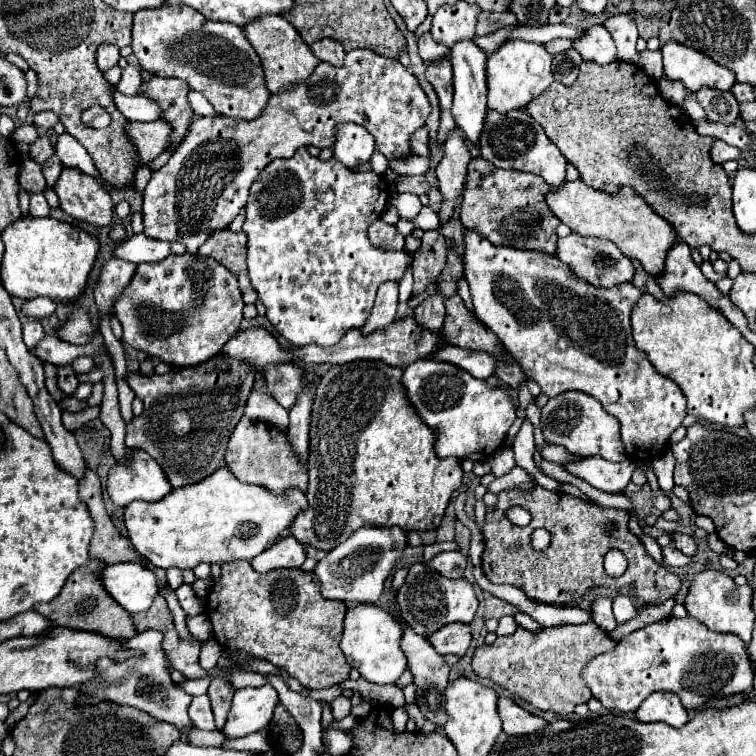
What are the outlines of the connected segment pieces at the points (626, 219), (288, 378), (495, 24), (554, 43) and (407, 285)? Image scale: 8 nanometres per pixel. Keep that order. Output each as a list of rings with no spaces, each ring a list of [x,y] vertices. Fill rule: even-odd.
[[[568,181],[560,189],[552,189],[546,201],[552,213],[572,231],[590,237],[604,237],[616,243],[626,257],[638,259],[650,275],[662,273],[666,251],[676,241],[676,233],[672,233],[672,227],[652,213],[652,209],[648,209],[630,187],[620,187],[618,195],[608,197],[608,193],[594,191],[584,181]]]
[[[280,363],[280,365],[266,365],[264,367],[268,393],[284,409],[290,409],[302,391],[302,373],[304,373],[302,367],[298,367],[294,363]]]
[[[480,11],[478,15],[478,25],[476,25],[476,33],[478,35],[488,35],[494,33],[502,27],[510,27],[516,23],[516,15],[510,11],[504,13],[488,13],[488,11]]]
[[[555,39],[543,45],[550,54],[566,52],[573,48],[572,41],[569,39]]]
[[[411,266],[408,267],[406,273],[404,274],[404,277],[401,279],[399,283],[399,302],[405,302],[406,300],[409,300],[412,295],[413,290],[413,274],[412,274],[412,268]]]

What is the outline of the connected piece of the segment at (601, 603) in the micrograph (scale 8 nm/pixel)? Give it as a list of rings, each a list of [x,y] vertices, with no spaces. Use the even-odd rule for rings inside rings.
[[[596,597],[596,601],[590,607],[590,615],[592,621],[604,631],[616,629],[616,619],[612,617],[612,601],[608,597]]]

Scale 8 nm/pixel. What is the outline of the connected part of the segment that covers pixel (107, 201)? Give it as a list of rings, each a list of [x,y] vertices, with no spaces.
[[[64,167],[54,187],[62,211],[94,227],[110,227],[114,221],[114,203],[110,191],[94,177],[76,167]]]

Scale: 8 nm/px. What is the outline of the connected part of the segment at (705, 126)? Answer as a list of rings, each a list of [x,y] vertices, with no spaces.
[[[698,121],[694,123],[694,127],[698,129],[700,135],[710,135],[714,139],[722,139],[728,145],[738,147],[740,151],[746,151],[750,145],[750,137],[744,129],[736,127],[736,125],[720,125],[720,123],[710,123],[710,121]]]

